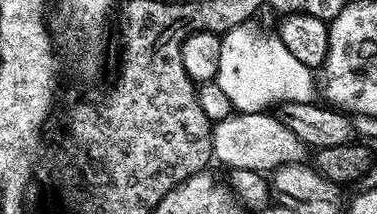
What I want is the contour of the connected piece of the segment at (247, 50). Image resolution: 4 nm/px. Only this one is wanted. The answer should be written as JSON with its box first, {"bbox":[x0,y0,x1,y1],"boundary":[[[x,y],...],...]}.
{"bbox":[213,22,317,113],"boundary":[[[254,22],[242,23],[221,36],[221,65],[217,65],[217,73],[213,82],[219,85],[222,92],[229,97],[232,108],[239,113],[244,111],[266,112],[281,103],[312,102],[317,93],[316,80],[314,83],[311,77],[312,68],[301,65],[301,61],[297,61],[297,57],[293,57],[293,53],[285,49],[285,45],[279,40],[274,30],[262,31],[261,28],[255,26]]]}

